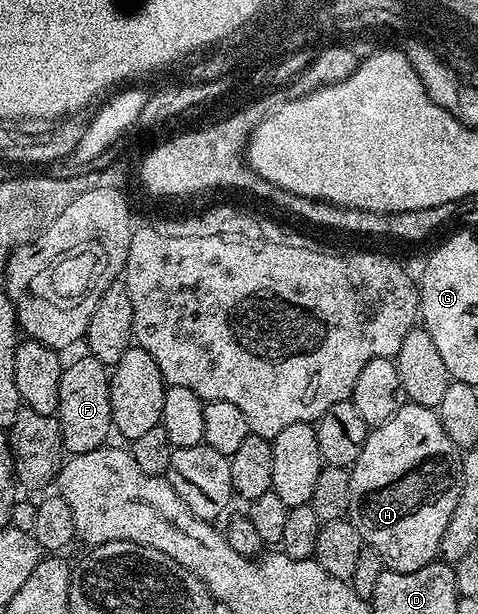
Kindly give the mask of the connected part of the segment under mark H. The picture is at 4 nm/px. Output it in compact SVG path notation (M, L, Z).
M411 404L401 405L390 420L369 429L366 444L358 460L350 468L350 508L347 521L358 528L364 546L374 548L385 567L398 572L418 572L426 564L437 561L442 532L454 516L460 495L461 451L446 436L436 410Z

